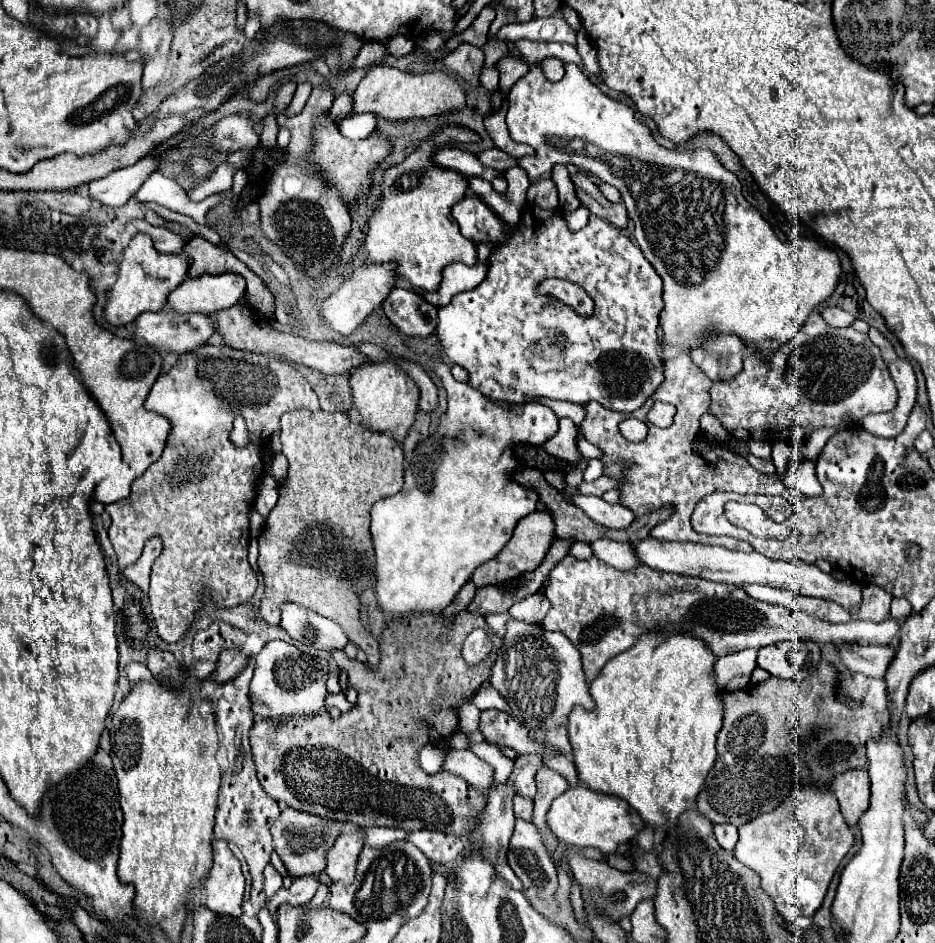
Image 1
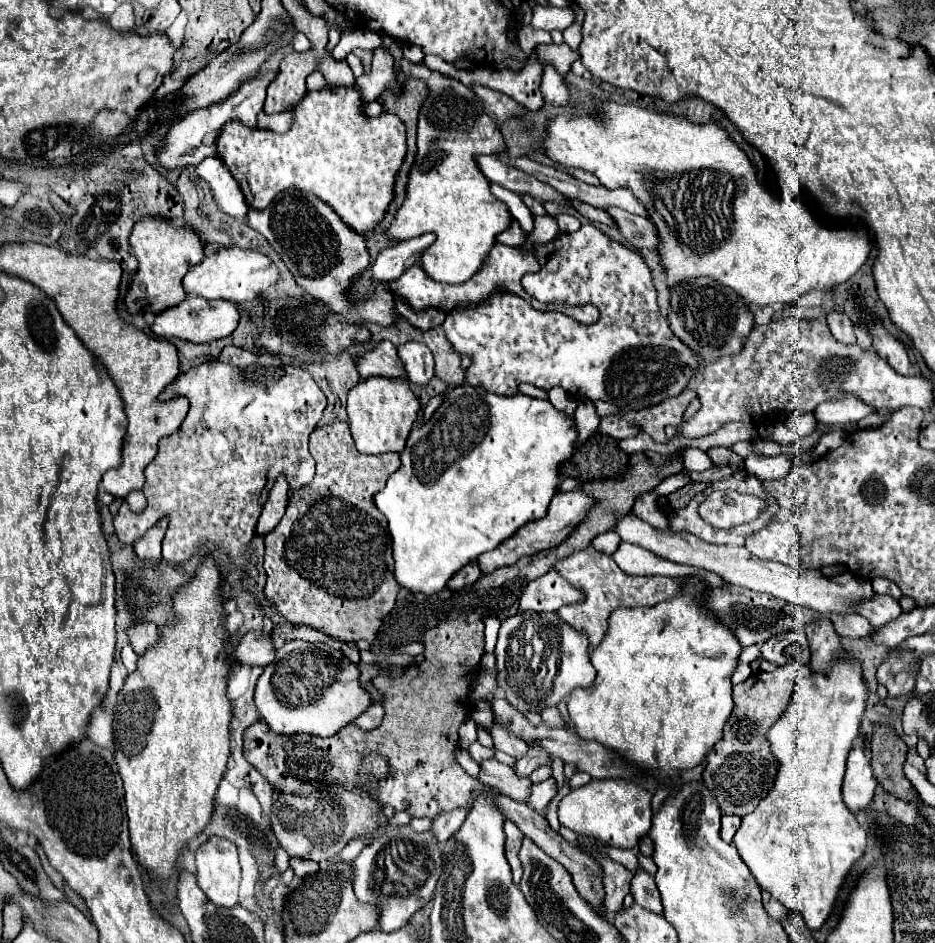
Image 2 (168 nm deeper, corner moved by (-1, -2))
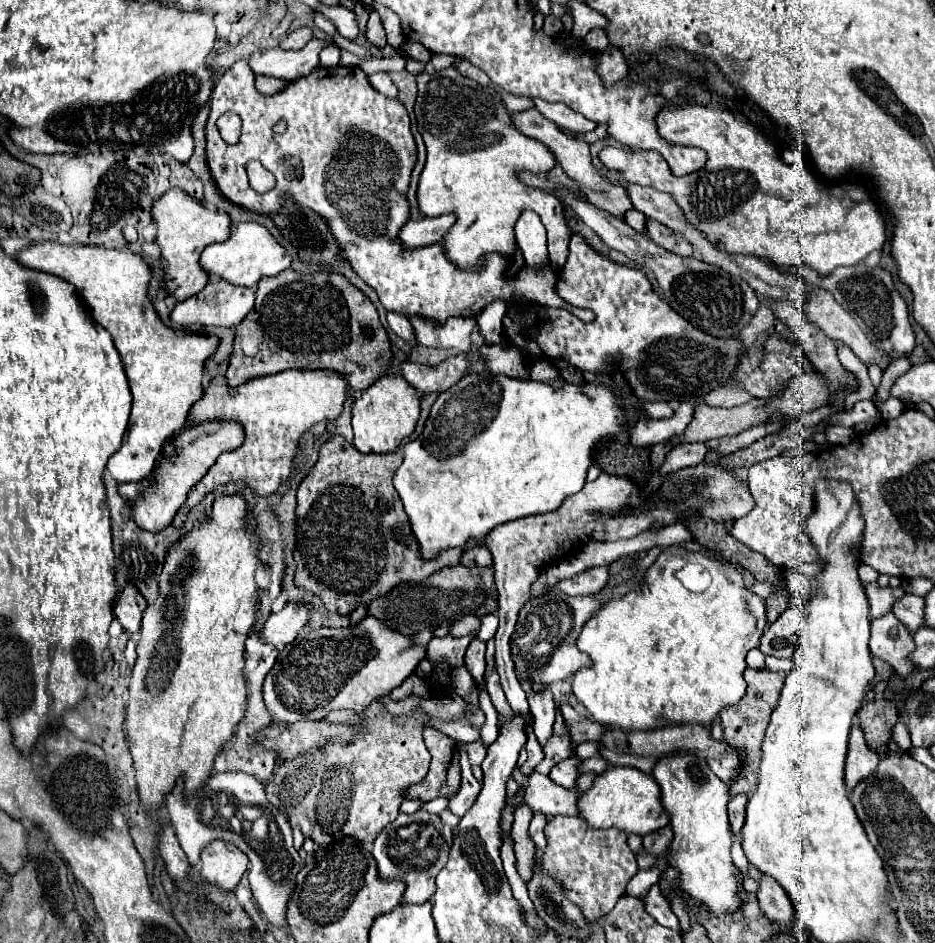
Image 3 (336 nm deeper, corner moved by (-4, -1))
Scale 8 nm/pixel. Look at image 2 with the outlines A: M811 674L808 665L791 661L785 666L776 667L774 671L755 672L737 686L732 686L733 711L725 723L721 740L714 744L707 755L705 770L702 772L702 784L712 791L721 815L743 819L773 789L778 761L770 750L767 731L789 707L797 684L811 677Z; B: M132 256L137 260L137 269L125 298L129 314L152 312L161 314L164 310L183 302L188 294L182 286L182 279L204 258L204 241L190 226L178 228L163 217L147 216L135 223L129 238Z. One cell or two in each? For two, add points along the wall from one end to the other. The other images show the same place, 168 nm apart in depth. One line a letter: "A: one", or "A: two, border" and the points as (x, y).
A: one
B: one

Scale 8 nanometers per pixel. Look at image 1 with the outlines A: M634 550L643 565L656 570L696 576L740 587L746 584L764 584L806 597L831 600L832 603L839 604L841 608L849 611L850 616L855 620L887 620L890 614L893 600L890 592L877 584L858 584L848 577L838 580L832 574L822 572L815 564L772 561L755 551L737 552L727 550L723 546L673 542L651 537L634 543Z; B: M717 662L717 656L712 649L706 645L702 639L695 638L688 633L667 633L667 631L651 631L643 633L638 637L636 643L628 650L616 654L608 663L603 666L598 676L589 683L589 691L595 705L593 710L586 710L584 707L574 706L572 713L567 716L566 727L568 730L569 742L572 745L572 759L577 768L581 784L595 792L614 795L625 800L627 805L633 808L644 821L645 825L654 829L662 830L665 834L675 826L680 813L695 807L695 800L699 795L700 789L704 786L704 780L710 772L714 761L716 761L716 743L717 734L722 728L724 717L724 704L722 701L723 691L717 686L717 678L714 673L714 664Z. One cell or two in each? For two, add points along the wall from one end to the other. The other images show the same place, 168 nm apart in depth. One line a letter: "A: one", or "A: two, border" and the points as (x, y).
A: two, border (862, 585), (861, 602), (857, 609), (849, 611)
B: one

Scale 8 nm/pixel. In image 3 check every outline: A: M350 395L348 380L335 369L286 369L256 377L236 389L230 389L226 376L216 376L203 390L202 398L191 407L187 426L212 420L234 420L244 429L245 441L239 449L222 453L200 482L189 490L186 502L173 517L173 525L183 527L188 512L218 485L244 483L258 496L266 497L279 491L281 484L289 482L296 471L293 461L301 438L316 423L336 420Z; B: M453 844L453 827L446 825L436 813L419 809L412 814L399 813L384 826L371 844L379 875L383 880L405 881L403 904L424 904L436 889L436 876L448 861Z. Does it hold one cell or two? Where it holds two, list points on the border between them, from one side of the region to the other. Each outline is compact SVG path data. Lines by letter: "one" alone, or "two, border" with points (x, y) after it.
A: one
B: one

